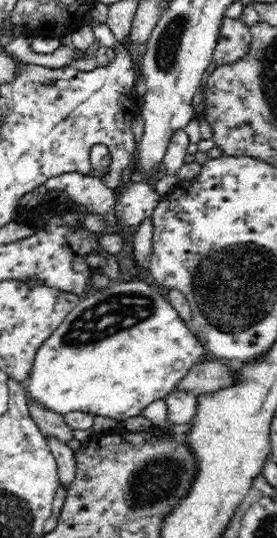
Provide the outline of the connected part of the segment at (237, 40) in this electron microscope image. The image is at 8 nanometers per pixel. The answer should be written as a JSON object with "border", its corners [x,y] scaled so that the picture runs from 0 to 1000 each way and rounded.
{"border":[[[805,33],[794,71],[769,100],[787,123],[841,117],[899,99],[910,76],[903,50],[863,33]]]}

